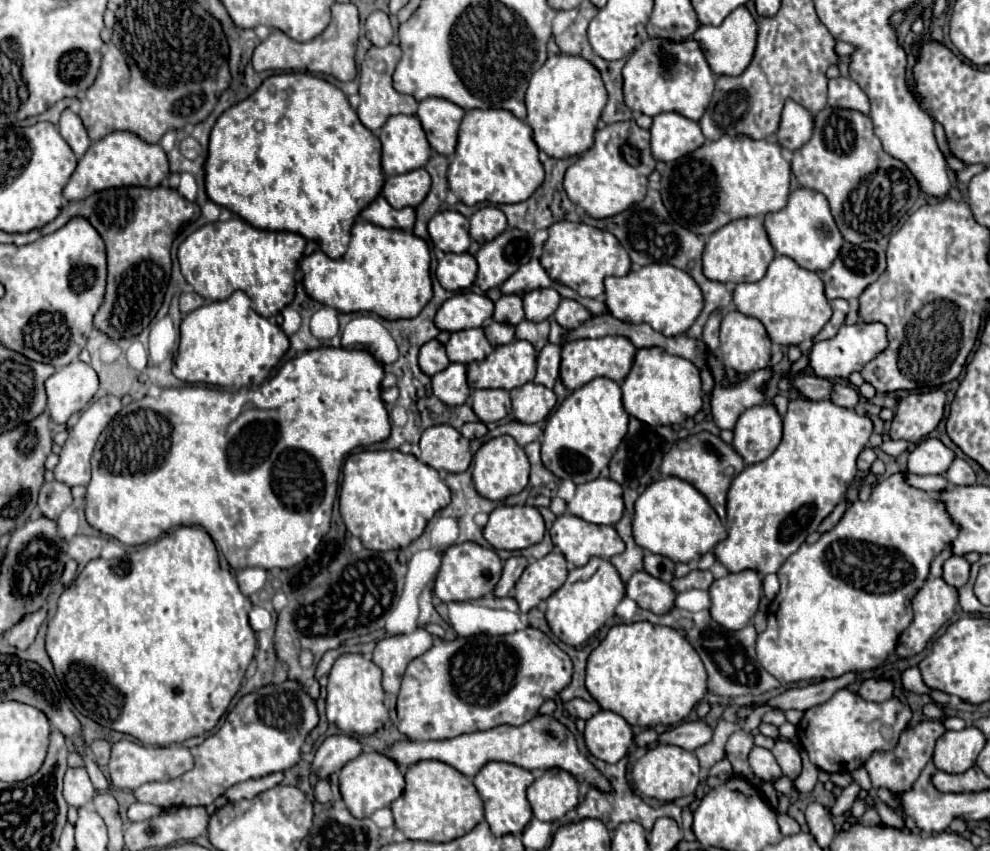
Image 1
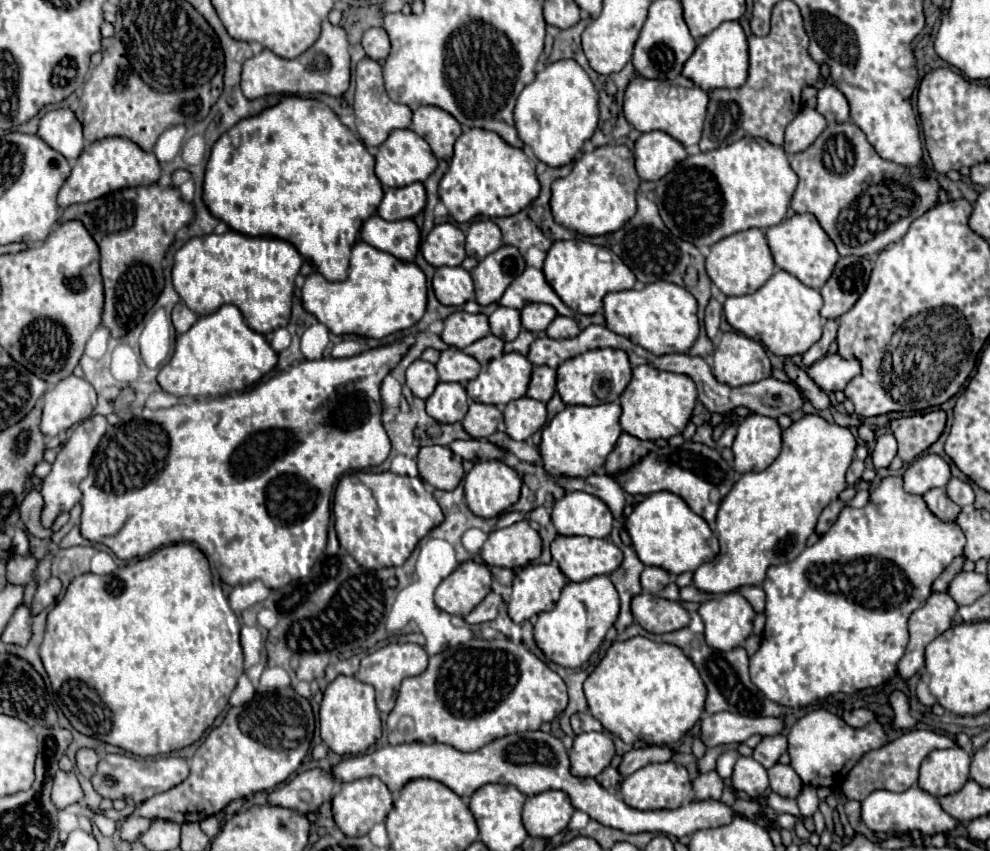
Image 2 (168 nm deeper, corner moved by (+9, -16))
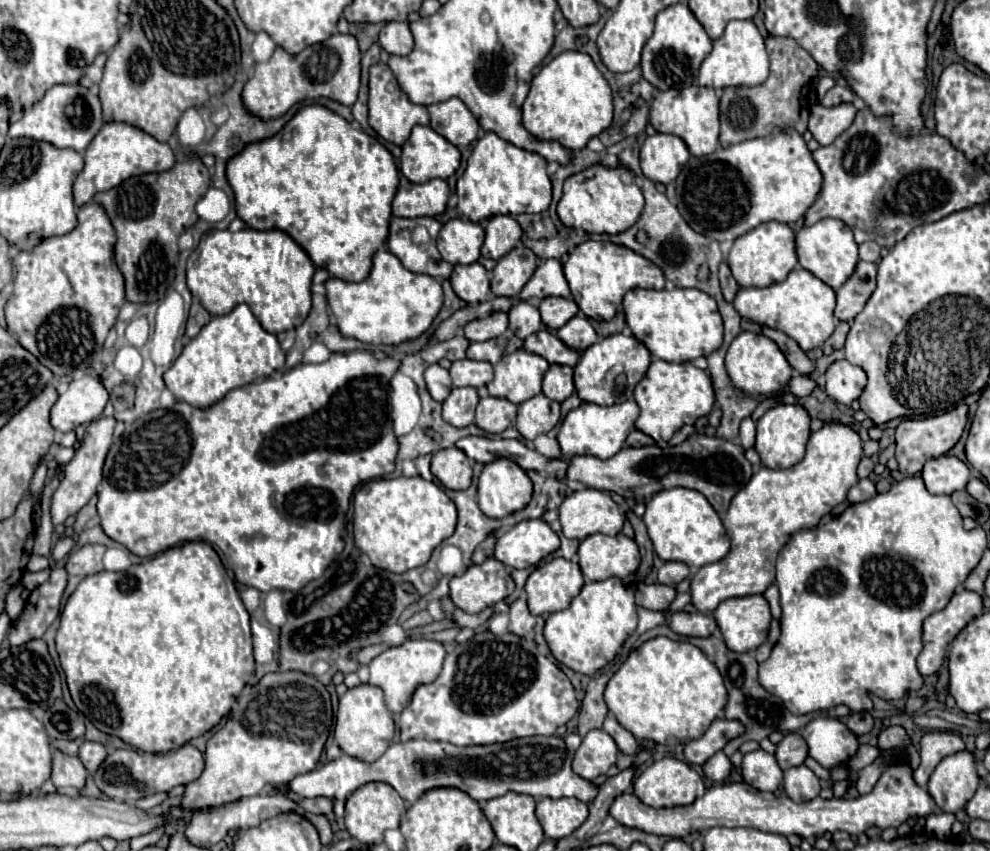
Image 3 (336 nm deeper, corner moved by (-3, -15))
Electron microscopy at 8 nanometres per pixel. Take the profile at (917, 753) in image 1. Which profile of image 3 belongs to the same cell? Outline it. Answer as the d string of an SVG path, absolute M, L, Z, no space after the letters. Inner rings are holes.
M930 731L922 737L920 743L920 767L914 771L914 779L920 787L926 787L930 773L936 769L936 765L958 751L964 751L964 741L960 735L948 733L948 731Z

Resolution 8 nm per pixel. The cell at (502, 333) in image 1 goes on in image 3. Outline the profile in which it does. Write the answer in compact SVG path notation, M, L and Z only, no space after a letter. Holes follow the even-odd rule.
M494 337L488 341L480 341L480 343L470 343L466 357L474 359L474 361L488 361L488 363L496 365L500 361L500 357L504 355L506 343L508 341L504 337Z

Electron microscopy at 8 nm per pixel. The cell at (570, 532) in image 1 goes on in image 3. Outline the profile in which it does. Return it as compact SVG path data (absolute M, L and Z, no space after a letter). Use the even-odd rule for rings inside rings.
M596 533L586 537L578 547L580 569L586 579L602 581L608 577L626 579L640 565L640 551L634 539L618 533L614 537Z

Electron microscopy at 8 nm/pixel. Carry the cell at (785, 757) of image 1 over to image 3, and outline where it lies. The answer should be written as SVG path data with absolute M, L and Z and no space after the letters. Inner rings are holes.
M808 767L784 771L784 791L792 801L812 801L820 793L820 779Z

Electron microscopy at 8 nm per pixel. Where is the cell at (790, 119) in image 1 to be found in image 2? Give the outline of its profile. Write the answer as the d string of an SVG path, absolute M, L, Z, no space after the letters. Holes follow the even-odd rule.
M804 108L788 126L786 126L786 136L784 136L784 152L786 154L798 154L804 152L812 140L826 128L824 116L812 108Z

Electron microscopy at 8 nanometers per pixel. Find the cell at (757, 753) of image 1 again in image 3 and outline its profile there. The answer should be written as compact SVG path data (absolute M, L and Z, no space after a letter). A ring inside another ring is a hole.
M764 749L746 753L740 769L742 769L744 781L760 791L776 791L784 775L784 771L776 763L776 757L766 753Z

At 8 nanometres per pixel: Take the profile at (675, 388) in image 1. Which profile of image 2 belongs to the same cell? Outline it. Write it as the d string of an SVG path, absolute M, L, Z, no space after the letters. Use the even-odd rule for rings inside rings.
M650 364L636 366L632 370L632 380L626 386L626 390L620 396L622 416L620 426L624 432L640 438L640 440L658 440L658 438L672 438L676 434L682 434L686 428L694 404L696 404L698 392L692 380L688 376L676 376L672 372L656 372Z

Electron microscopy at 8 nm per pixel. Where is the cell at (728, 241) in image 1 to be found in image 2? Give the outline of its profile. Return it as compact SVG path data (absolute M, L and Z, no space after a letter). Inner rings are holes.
M750 228L722 238L714 246L710 246L710 254L706 258L708 278L726 296L746 296L756 292L774 274L774 270L776 266L772 260L772 252L766 244L766 236L758 228Z

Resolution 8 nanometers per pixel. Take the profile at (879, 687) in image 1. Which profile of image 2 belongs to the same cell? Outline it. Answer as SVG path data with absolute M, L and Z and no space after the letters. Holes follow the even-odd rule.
M856 708L856 710L844 712L842 718L844 718L852 728L862 728L862 726L866 726L868 722L874 720L874 714L872 714L868 708Z

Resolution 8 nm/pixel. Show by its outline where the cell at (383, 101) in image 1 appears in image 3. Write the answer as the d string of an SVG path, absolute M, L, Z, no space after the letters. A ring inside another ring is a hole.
M378 63L370 67L370 99L368 99L368 123L370 127L384 137L386 141L394 145L404 145L406 139L410 137L410 131L414 125L428 125L428 109L424 105L414 105L410 103L408 95L400 89L394 73L390 71L388 65Z

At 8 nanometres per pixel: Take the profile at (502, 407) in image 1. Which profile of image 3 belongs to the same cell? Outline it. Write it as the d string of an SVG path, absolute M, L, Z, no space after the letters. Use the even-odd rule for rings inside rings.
M484 397L476 407L476 425L486 433L502 433L516 423L516 405L508 399Z

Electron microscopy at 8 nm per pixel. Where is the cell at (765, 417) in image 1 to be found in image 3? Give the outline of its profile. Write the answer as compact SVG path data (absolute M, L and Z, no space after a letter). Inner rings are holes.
M776 405L768 409L758 419L758 435L756 435L756 451L760 453L762 465L770 469L784 469L792 467L804 457L806 441L810 437L810 415L802 405Z

